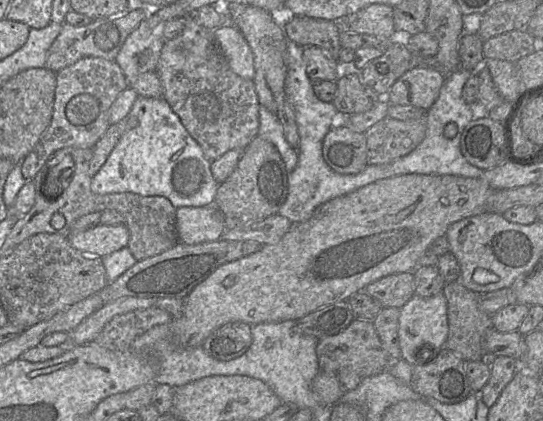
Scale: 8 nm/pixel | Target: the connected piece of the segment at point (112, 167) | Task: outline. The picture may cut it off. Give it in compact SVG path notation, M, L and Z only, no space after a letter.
M139 96L122 122L124 132L119 142L92 179L93 193L106 195L130 192L142 196L163 196L169 199L175 208L214 206L219 184L212 176L211 161L205 157L199 144L191 137L164 98Z

